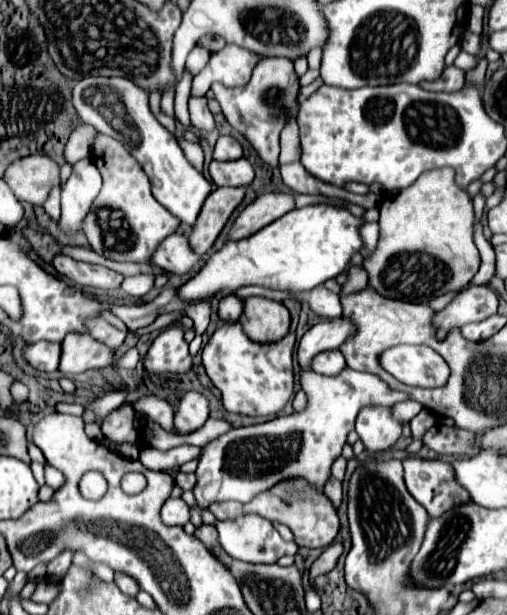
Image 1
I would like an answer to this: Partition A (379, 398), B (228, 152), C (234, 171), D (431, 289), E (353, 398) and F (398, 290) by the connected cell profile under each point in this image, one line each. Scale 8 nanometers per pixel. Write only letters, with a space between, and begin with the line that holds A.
A E
B
C
D F

